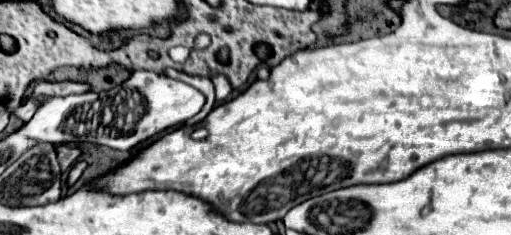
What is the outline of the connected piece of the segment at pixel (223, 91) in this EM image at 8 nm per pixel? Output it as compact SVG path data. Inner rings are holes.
M212 74L210 80L214 82L214 88L216 88L216 100L218 102L224 102L232 94L230 80L226 78L226 74Z

